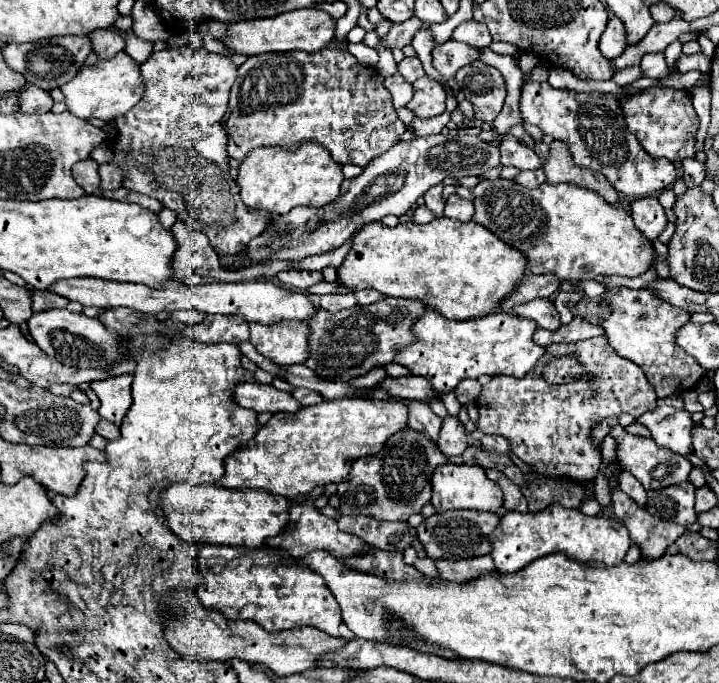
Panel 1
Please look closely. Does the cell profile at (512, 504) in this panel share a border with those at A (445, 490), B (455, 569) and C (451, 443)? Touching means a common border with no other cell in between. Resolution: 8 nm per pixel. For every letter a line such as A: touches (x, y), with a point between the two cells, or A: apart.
A: touches (497, 486)
B: apart
C: apart

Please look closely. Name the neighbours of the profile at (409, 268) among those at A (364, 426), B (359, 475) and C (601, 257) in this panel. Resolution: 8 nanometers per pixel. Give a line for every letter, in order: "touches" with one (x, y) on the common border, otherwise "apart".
A: apart
B: apart
C: touches (502, 241)

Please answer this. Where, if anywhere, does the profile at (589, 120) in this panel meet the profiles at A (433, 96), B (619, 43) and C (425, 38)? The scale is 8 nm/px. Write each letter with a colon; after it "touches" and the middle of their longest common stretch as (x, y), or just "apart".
A: apart
B: apart
C: apart

